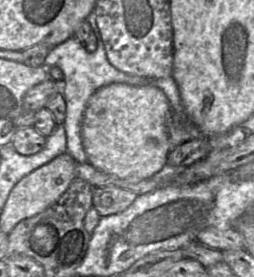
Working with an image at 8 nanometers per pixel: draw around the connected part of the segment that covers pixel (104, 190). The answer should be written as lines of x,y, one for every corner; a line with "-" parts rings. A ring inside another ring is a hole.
116,186
94,187
93,207
101,217
118,214
126,210
138,195

